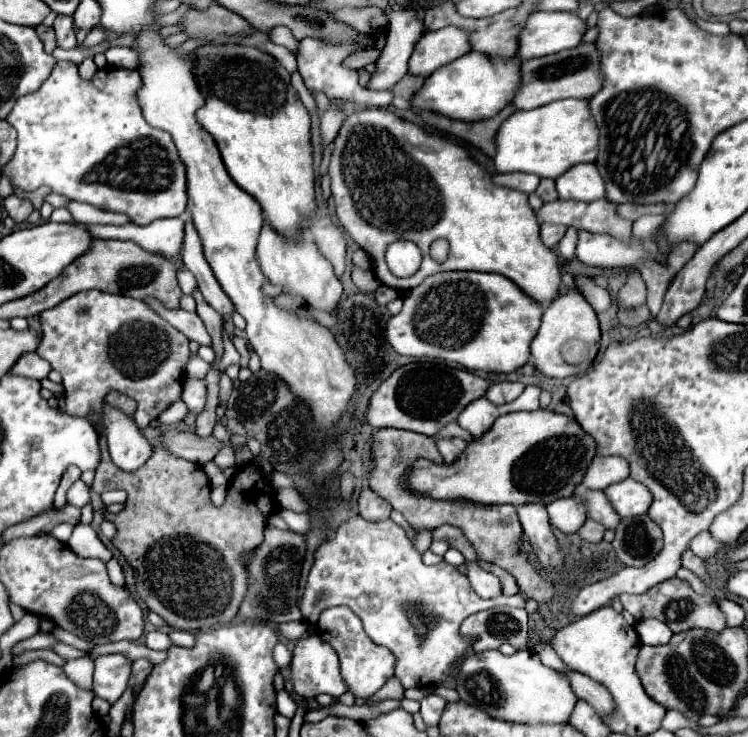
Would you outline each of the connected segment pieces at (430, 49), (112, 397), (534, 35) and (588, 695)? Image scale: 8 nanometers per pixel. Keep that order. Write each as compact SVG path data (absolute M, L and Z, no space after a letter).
M447 26L441 30L427 30L409 58L409 72L429 76L439 66L445 66L471 50L465 28Z
M109 392L107 396L105 396L105 402L107 404L111 404L111 406L117 406L117 408L121 408L125 414L131 414L131 408L129 408L129 402L133 402L129 396L125 396L125 394L121 394L121 392Z
M535 12L529 16L523 32L519 58L539 58L551 52L575 48L587 32L587 22L577 12Z
M571 670L571 672L559 672L559 674L563 674L563 676L569 678L573 692L575 692L579 698L587 700L587 702L597 710L599 716L601 716L603 712L607 712L607 708L611 708L611 696L607 696L607 688L603 688L599 682L591 680L591 678L585 676L585 674L579 674L579 672L575 672L575 670Z

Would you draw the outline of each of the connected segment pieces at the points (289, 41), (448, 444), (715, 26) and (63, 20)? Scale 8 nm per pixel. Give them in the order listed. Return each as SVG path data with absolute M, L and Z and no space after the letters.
M277 28L273 34L269 34L269 38L271 38L275 44L285 46L285 48L291 50L293 54L297 54L297 50L299 50L299 42L287 32L287 28Z
M439 440L439 442L437 442L437 448L439 448L439 452L443 454L445 462L447 462L447 464L453 464L453 462L459 460L459 456L465 452L467 442L465 442L465 440Z
M694 16L694 21L700 28L714 35L725 36L731 33L727 23L701 20L696 16Z
M57 16L53 24L57 32L57 46L59 48L75 48L75 28L73 28L73 18L71 16Z

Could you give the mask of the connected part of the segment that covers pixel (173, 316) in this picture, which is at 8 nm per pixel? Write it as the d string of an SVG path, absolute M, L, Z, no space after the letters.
M143 298L143 302L155 310L163 320L167 320L171 326L175 326L179 332L183 332L189 340L197 340L201 346L211 346L211 336L205 330L205 324L195 312L185 312L181 308L167 308L157 298Z

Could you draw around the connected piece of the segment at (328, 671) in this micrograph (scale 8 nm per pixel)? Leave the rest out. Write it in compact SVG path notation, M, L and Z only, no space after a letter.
M311 634L309 638L301 638L293 650L293 662L291 662L291 684L293 690L309 700L309 698L317 698L319 694L331 694L333 698L339 698L341 694L347 692L347 684L341 678L339 672L339 658L337 652L323 642L317 634Z

